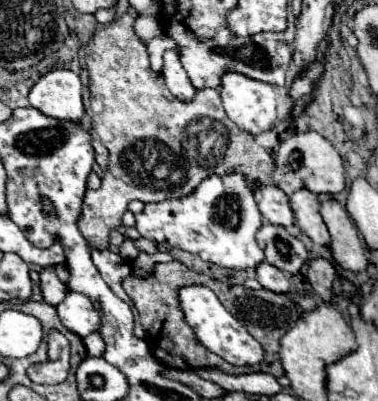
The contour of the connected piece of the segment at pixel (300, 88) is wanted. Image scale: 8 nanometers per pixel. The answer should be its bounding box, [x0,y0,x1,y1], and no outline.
[289,60,323,116]

